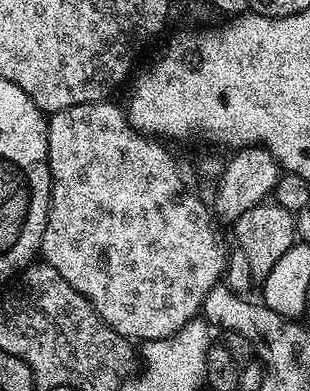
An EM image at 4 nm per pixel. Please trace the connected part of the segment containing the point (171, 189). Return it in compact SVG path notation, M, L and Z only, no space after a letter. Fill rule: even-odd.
M113 101L104 103L88 103L75 105L62 111L54 111L48 116L49 136L49 175L53 178L53 187L49 190L49 216L45 222L45 232L41 238L40 254L44 262L49 263L59 274L67 280L71 289L79 289L83 297L115 329L115 333L125 336L130 341L148 341L150 339L166 339L175 334L183 325L198 318L199 312L204 308L206 299L214 294L213 286L222 282L226 272L227 254L221 244L221 235L213 228L214 216L210 208L197 195L192 195L185 188L181 175L177 172L177 163L160 147L162 144L156 138L141 134L129 124L129 116L113 104Z

